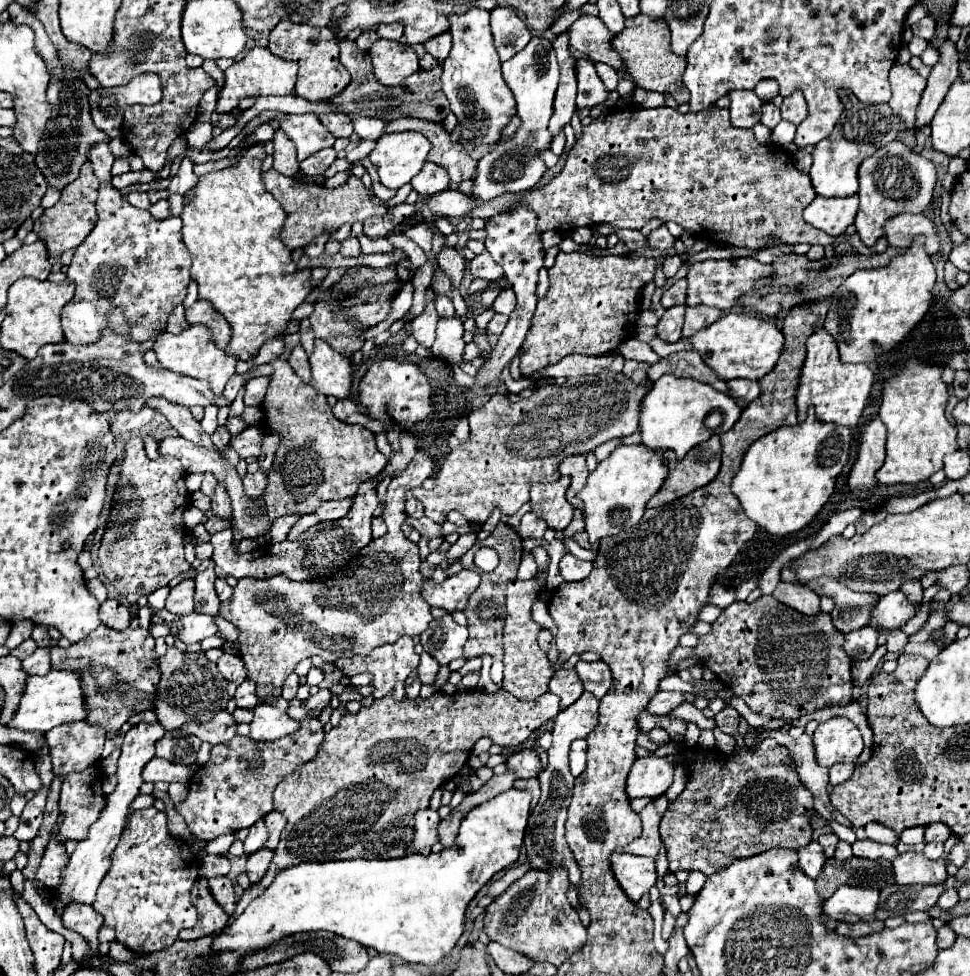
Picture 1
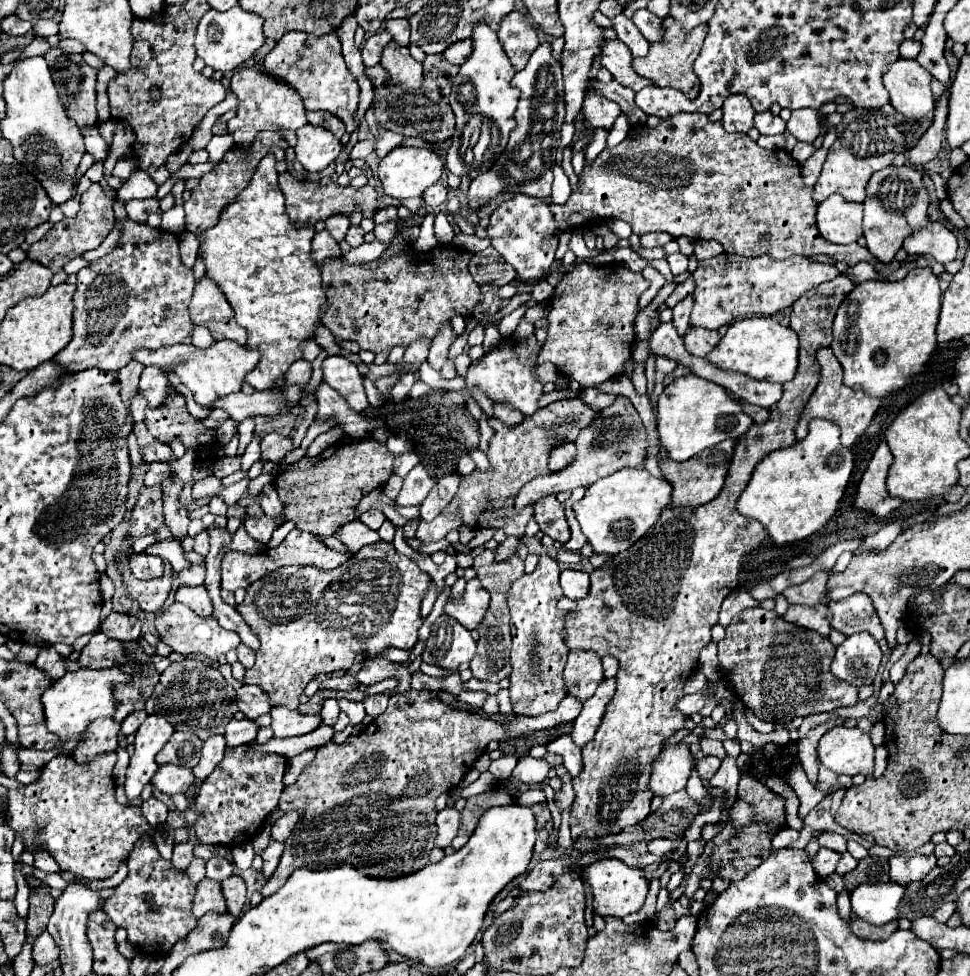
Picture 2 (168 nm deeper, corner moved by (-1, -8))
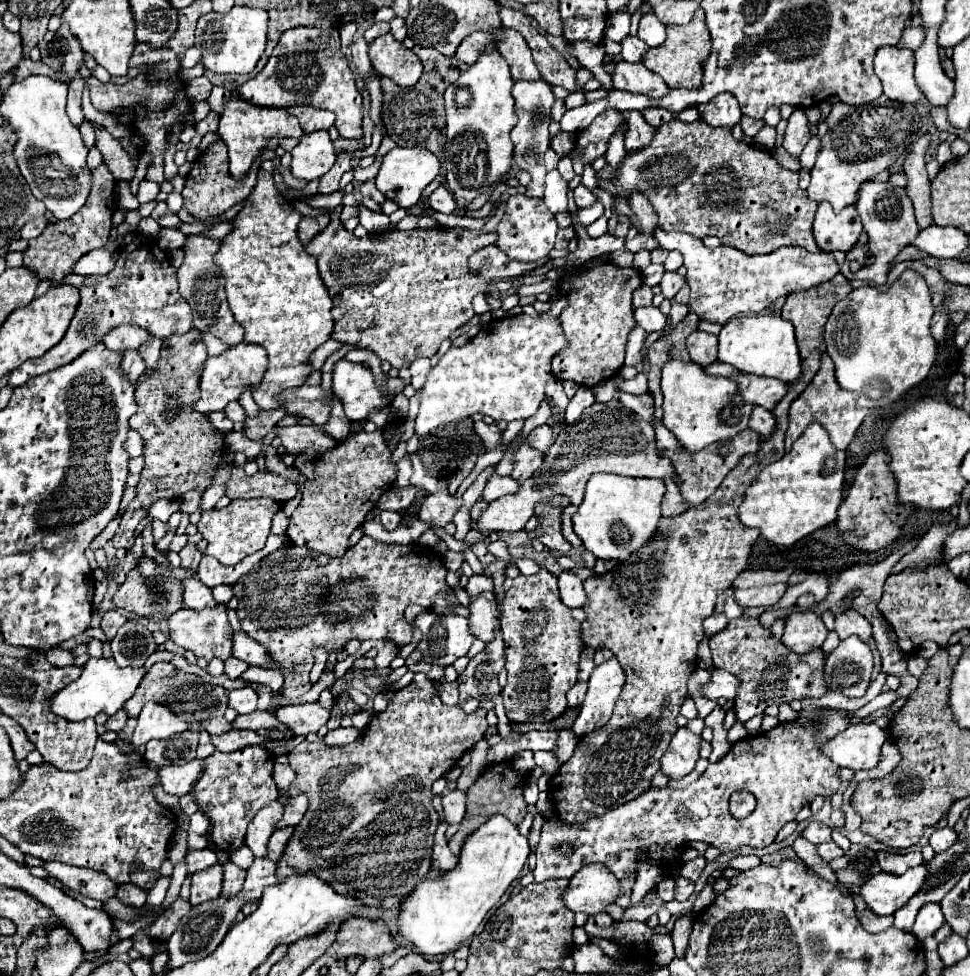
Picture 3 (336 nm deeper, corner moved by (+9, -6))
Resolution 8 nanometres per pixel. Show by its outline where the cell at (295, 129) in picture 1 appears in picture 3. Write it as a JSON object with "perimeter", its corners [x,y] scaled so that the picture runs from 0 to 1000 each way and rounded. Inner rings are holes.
{"perimeter":[[[338,134],[313,136],[309,147],[299,155],[301,169],[299,175],[305,183],[326,183],[332,181],[346,165],[346,155],[338,140]]]}

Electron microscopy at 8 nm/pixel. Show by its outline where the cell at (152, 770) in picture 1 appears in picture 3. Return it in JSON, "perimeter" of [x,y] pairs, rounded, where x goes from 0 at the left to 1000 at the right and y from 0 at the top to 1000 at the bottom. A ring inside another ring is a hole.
{"perimeter":[[[200,778],[192,784],[165,786],[163,798],[165,798],[165,804],[171,813],[186,817],[186,815],[192,815],[198,810],[198,804],[204,800],[206,790],[208,790],[208,782]]]}

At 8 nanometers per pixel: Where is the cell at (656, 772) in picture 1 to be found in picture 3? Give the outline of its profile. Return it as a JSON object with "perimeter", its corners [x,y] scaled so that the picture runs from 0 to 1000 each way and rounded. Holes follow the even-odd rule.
{"perimeter":[[[701,745],[693,759],[689,769],[680,778],[680,790],[689,798],[703,798],[715,788],[715,782],[720,780],[720,761],[722,753],[715,753],[713,749]]]}

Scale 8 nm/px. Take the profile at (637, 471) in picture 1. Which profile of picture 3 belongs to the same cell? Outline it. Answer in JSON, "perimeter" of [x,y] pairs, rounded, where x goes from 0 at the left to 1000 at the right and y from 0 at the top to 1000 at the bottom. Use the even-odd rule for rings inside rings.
{"perimeter":[[[612,485],[604,495],[602,511],[596,517],[596,524],[590,528],[592,544],[600,552],[602,560],[616,573],[647,573],[649,567],[674,548],[674,540],[682,530],[680,513],[685,503],[687,501],[680,491]]]}

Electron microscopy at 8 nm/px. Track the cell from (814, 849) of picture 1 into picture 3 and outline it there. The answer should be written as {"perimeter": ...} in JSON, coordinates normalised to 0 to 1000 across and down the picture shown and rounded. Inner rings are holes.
{"perimeter":[[[856,862],[856,864],[845,864],[841,870],[843,870],[843,876],[845,876],[847,882],[858,882],[858,880],[870,876],[870,872],[868,872],[860,862]]]}

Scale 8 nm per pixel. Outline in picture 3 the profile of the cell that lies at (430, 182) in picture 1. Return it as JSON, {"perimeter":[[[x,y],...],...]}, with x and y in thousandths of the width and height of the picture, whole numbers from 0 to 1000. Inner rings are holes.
{"perimeter":[[[452,192],[452,194],[447,194],[447,196],[443,198],[441,210],[443,210],[447,216],[452,216],[452,218],[466,218],[466,216],[470,214],[470,206],[468,206],[466,198],[464,198],[462,194],[458,194],[458,192]]]}

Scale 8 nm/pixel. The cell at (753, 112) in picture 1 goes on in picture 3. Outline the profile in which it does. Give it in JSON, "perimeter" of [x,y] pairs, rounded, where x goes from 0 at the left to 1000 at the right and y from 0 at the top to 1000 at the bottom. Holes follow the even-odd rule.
{"perimeter":[[[753,95],[738,97],[732,106],[724,108],[720,114],[722,114],[724,122],[734,130],[751,130],[751,132],[755,132],[765,122],[763,108],[761,108],[759,99],[753,97]]]}

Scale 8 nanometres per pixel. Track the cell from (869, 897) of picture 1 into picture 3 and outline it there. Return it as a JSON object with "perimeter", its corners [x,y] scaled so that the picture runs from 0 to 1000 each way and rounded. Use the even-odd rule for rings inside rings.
{"perimeter":[[[942,888],[932,897],[905,894],[887,909],[887,919],[903,938],[920,938],[946,915],[955,888]]]}

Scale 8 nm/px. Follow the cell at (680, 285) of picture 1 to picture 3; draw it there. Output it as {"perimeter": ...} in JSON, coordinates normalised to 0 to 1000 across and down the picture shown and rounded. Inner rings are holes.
{"perimeter":[[[685,280],[685,284],[682,284],[682,288],[680,288],[680,294],[682,294],[682,302],[687,304],[687,306],[695,306],[695,302],[699,300],[699,296],[705,292],[705,284],[703,282],[699,282],[699,280]]]}

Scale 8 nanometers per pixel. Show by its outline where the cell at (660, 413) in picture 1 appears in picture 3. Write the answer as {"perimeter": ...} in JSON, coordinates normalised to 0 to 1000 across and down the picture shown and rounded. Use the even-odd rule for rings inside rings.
{"perimeter":[[[695,368],[682,378],[685,438],[699,450],[703,460],[720,464],[736,452],[753,450],[771,438],[775,415],[759,405],[759,392],[748,386],[734,386],[718,372]]]}

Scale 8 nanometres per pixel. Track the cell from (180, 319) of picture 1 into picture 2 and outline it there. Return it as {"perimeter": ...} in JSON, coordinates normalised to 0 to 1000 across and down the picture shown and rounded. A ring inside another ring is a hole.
{"perimeter":[[[208,333],[202,335],[202,339],[198,341],[198,353],[206,356],[206,358],[212,358],[212,356],[219,356],[223,351],[223,347],[216,343],[216,339]]]}

